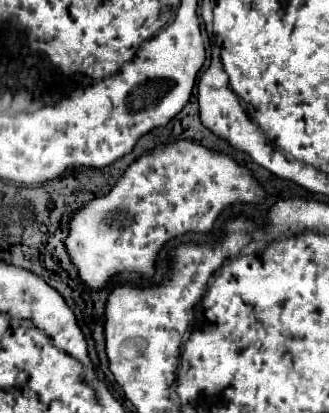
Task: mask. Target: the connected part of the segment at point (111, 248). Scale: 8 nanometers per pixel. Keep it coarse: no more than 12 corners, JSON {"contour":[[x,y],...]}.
{"contour":[[157,146],[71,220],[95,290],[265,192],[231,156]]}

